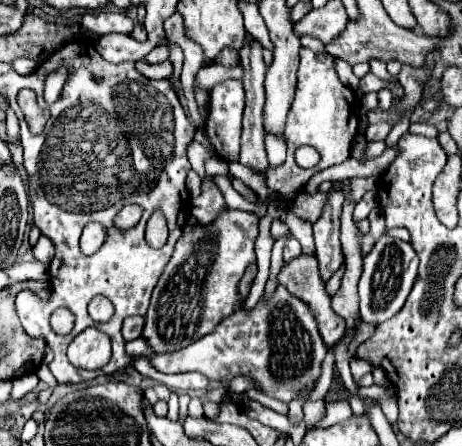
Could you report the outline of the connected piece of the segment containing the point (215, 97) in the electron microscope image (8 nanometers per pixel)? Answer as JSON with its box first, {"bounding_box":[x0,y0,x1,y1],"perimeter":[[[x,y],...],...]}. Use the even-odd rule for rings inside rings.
{"bounding_box":[206,82,244,162],"perimeter":[[[222,82],[210,90],[206,134],[226,162],[238,162],[240,156],[244,90],[238,84],[242,82]]]}

